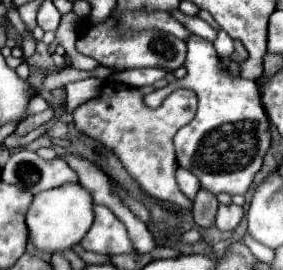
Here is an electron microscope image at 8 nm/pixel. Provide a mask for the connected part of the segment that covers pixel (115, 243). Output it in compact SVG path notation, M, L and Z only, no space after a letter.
M95 204L95 222L87 236L81 240L85 250L97 254L127 254L133 252L133 244L127 236L127 228L117 220L117 216L105 208Z

